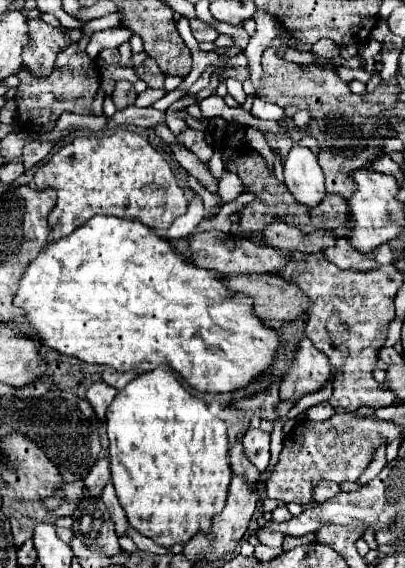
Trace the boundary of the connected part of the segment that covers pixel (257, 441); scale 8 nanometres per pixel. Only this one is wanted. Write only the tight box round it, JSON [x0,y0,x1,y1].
[242,417,270,471]

